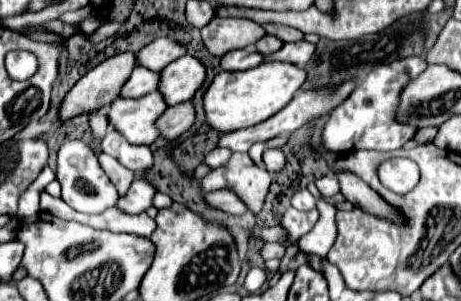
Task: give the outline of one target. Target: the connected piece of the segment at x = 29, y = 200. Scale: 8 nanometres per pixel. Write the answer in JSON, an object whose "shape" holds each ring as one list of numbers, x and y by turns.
{"shape":[[45,167,39,177,23,191,21,199,19,199,19,211,17,211,17,217,19,219,25,219,25,217,31,217,31,215,37,215,40,212,40,195,41,191,47,187,47,183,51,183,55,179,55,173]]}

